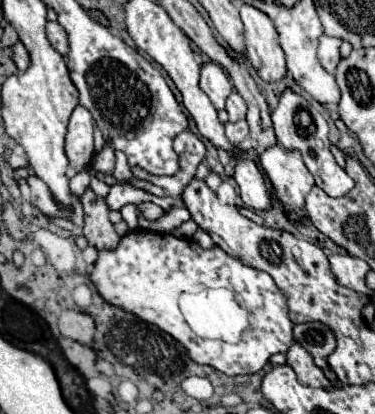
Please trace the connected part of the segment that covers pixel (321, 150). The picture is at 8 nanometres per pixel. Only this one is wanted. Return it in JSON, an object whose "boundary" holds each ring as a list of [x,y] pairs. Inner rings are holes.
{"boundary":[[[287,89],[281,95],[277,109],[271,113],[271,119],[273,119],[277,143],[281,147],[285,147],[287,151],[299,151],[301,153],[301,159],[307,165],[309,173],[315,177],[317,187],[321,187],[331,197],[343,197],[345,193],[349,193],[353,189],[353,179],[337,165],[333,153],[329,151],[331,149],[329,125],[323,119],[323,115],[319,113],[317,105],[311,105],[311,101],[303,99],[301,95],[293,93],[291,89]]]}

